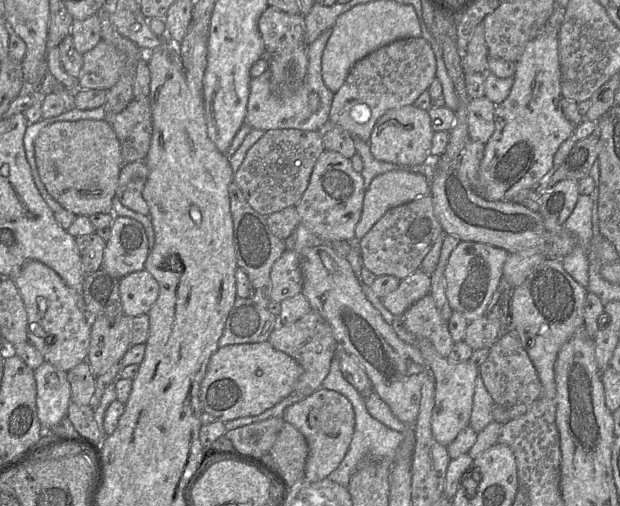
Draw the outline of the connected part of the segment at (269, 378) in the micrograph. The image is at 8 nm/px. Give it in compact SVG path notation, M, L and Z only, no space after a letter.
M269 341L219 347L209 361L201 383L202 412L206 411L224 423L241 417L259 415L291 395L302 372L302 366L294 358L275 349Z

